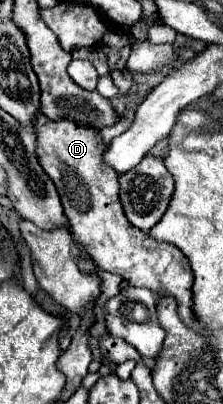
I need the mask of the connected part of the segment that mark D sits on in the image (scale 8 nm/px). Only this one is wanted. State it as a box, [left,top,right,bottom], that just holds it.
[34,116,204,332]

